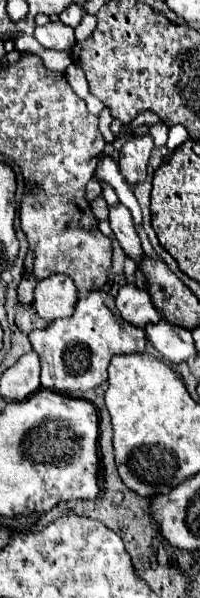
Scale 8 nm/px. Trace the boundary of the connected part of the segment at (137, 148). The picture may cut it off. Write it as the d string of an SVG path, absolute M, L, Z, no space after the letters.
M151 134L131 136L125 140L123 148L119 150L119 170L129 184L139 184L145 180L151 150L153 150Z

